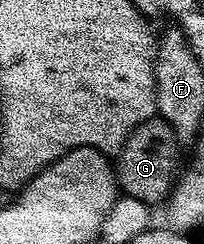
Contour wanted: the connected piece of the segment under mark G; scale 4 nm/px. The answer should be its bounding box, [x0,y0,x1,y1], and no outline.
[115,117,177,205]

